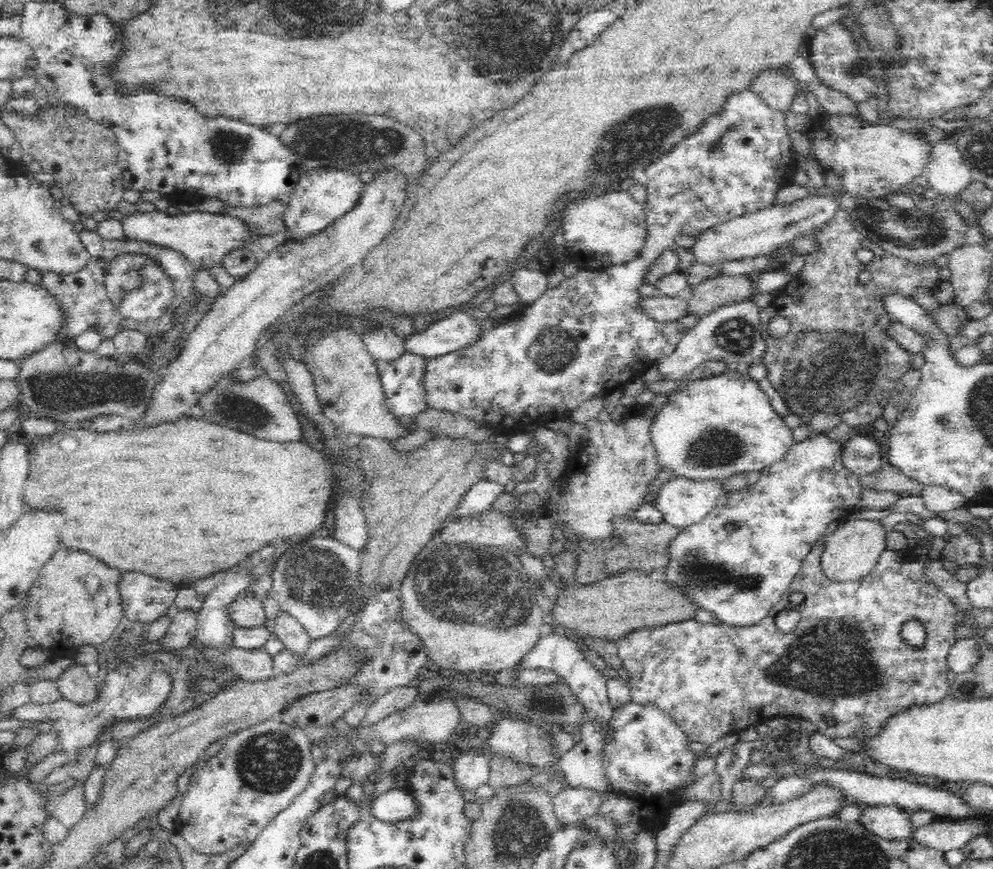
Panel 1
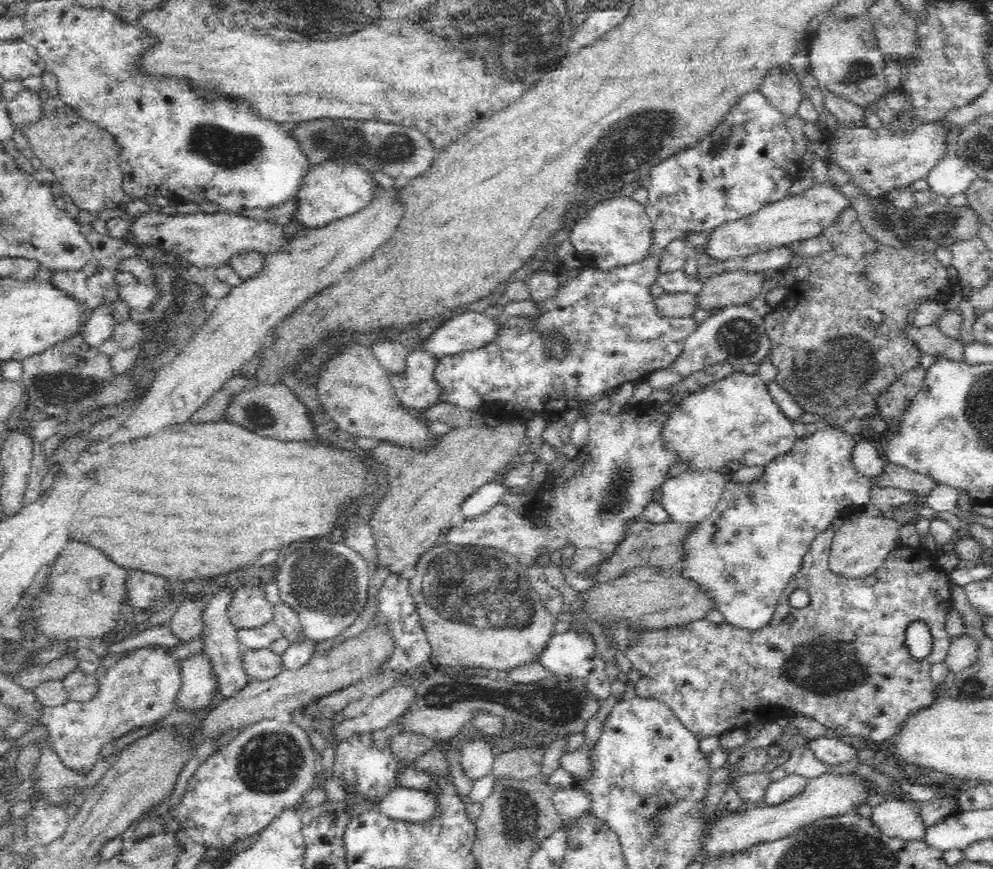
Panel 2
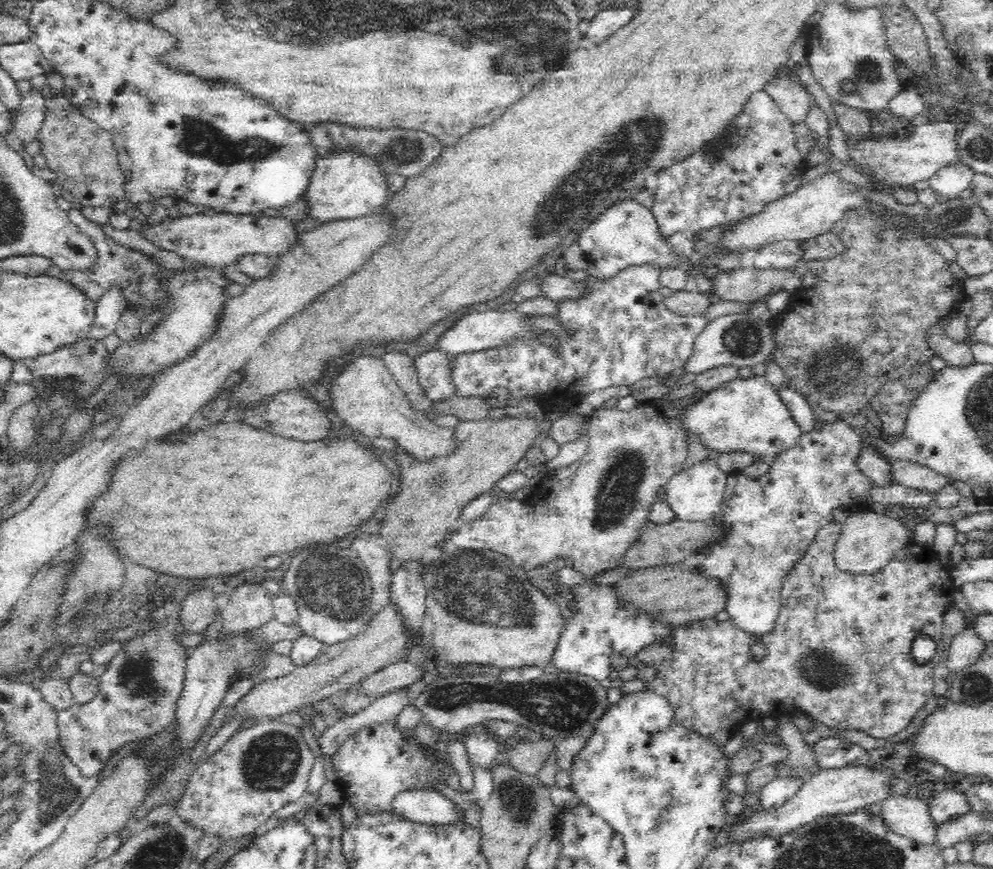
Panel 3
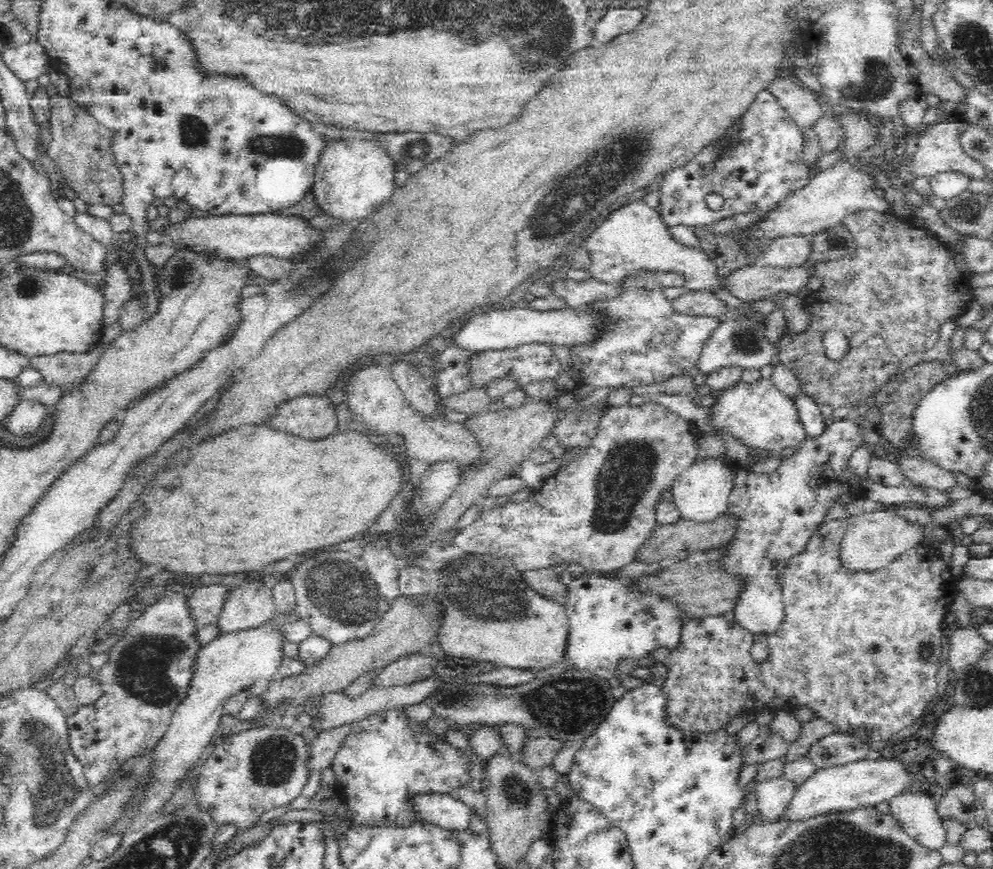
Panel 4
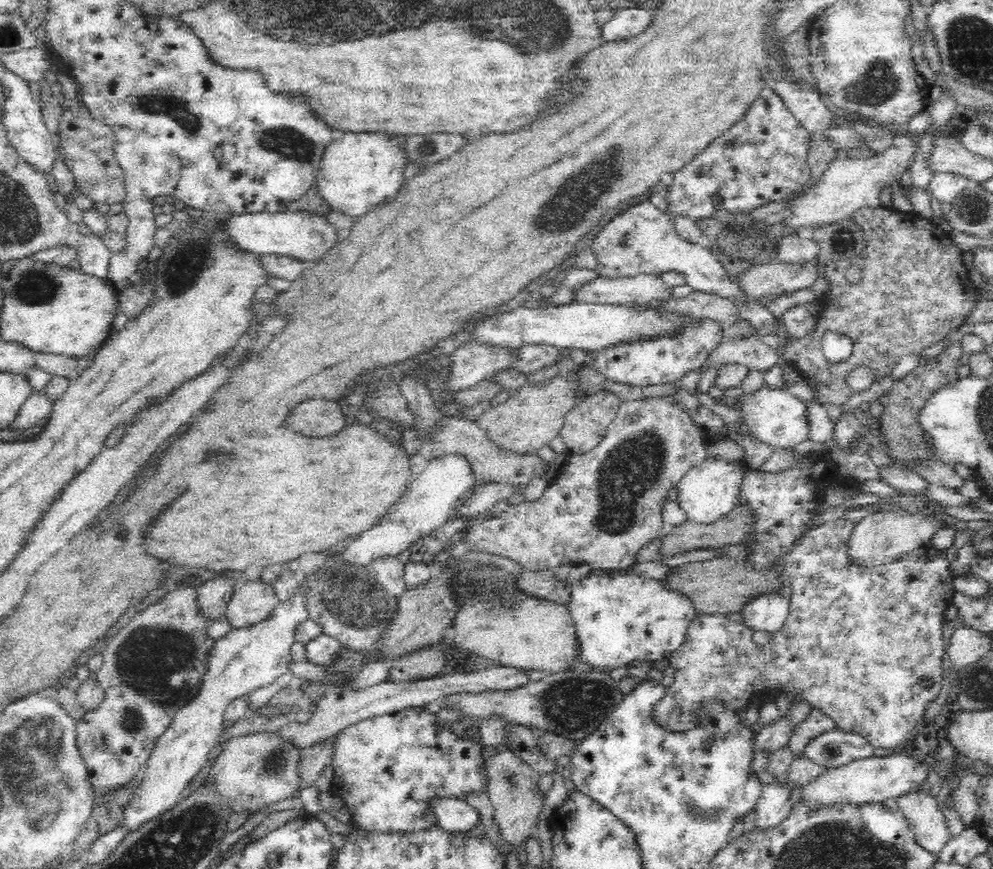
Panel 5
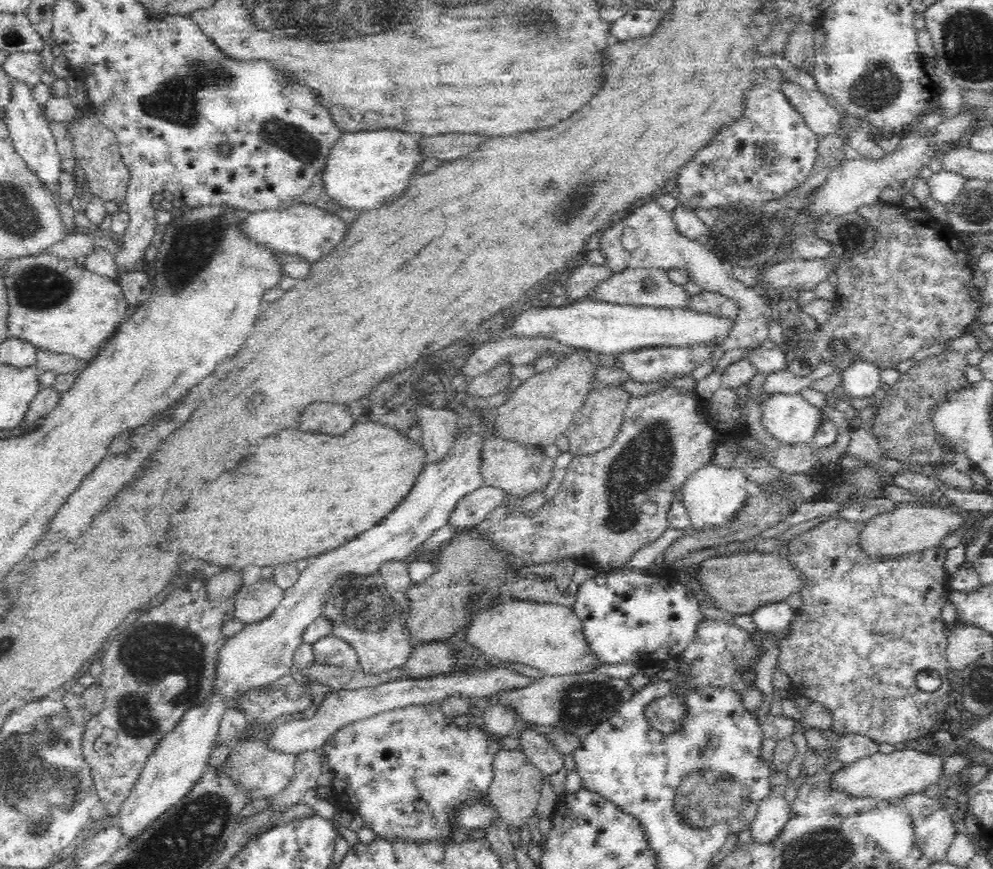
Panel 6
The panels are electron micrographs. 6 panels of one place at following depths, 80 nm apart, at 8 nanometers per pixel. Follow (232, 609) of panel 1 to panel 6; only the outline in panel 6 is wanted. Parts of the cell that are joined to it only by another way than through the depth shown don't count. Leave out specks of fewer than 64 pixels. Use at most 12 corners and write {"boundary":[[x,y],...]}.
{"boundary":[[273,578],[243,585],[234,619],[244,625],[271,616],[285,590]]}

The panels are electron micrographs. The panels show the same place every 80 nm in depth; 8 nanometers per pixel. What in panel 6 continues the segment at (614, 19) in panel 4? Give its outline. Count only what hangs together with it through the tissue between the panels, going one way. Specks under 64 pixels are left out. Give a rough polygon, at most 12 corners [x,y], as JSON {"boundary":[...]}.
{"boundary":[[638,9],[612,23],[615,40],[650,38],[666,12]]}

